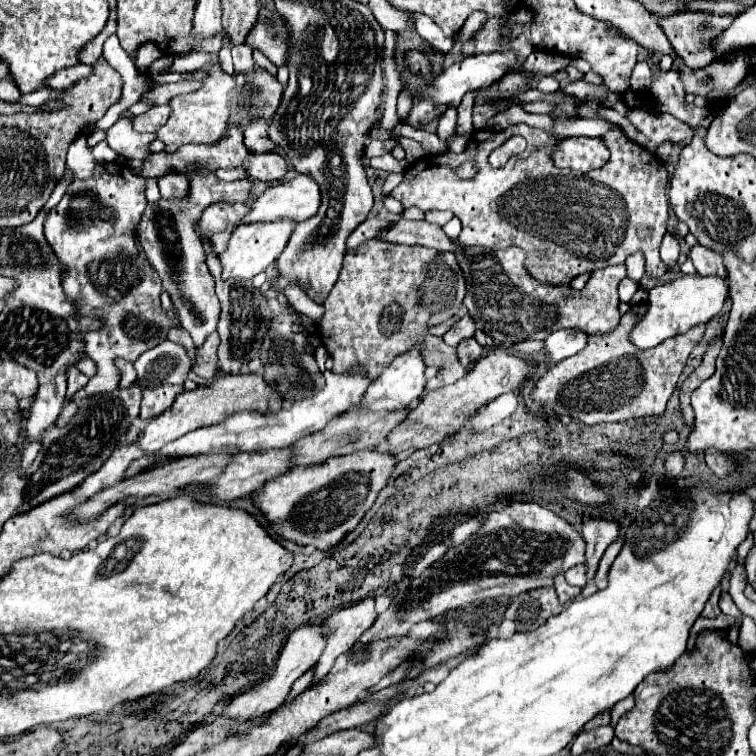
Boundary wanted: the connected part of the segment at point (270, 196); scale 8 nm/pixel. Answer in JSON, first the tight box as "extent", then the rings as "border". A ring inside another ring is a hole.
{"extent":[240,174,320,224],"border":[[[298,174],[278,186],[266,188],[250,204],[250,212],[240,222],[254,224],[292,220],[298,224],[308,216],[314,216],[318,212],[318,206],[320,206],[318,184],[312,178]]]}

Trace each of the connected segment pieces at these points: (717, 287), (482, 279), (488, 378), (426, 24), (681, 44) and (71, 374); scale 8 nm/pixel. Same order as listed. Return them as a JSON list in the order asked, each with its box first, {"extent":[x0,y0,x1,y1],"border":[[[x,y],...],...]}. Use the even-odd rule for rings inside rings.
[{"extent":[628,274,728,350],"border":[[[698,274],[680,276],[680,278],[674,278],[668,284],[654,286],[650,290],[648,310],[634,324],[628,338],[640,350],[654,348],[656,344],[664,342],[666,338],[672,338],[676,334],[684,334],[688,328],[692,328],[692,326],[696,326],[700,322],[708,322],[714,316],[718,316],[722,306],[724,306],[726,296],[728,296],[728,280],[718,278],[718,276],[698,276]]]},{"extent":[382,218,628,346],"border":[[[400,218],[400,222],[396,222],[390,230],[382,232],[382,238],[398,244],[418,244],[434,248],[438,252],[454,252],[466,278],[464,306],[476,322],[476,328],[480,328],[488,336],[494,336],[492,340],[500,346],[512,346],[522,340],[544,340],[548,334],[560,328],[576,328],[582,332],[608,332],[618,326],[618,284],[628,276],[624,264],[593,271],[584,290],[574,290],[568,284],[546,286],[526,274],[526,256],[520,248],[462,248],[454,240],[450,240],[440,226],[426,220],[410,222]],[[502,320],[504,324],[510,324],[510,328],[502,328]]]},{"extent":[386,350,532,456],"border":[[[492,350],[486,358],[478,360],[468,370],[468,374],[464,374],[456,384],[444,386],[436,392],[428,392],[426,396],[422,396],[416,410],[412,408],[406,414],[404,422],[392,430],[392,436],[388,436],[386,452],[394,454],[394,456],[402,456],[402,452],[408,454],[408,450],[422,450],[422,448],[442,442],[446,436],[458,432],[462,426],[462,420],[470,418],[488,400],[494,400],[500,394],[520,388],[520,384],[526,380],[530,370],[532,370],[532,364],[524,362],[522,358],[514,356],[512,352]]]},{"extent":[414,14,452,54],"border":[[[414,14],[414,16],[416,16],[416,18],[414,18],[414,28],[416,28],[416,32],[418,32],[424,40],[428,40],[436,50],[440,50],[442,54],[450,52],[450,48],[452,48],[452,38],[444,36],[444,32],[440,32],[440,28],[436,28],[436,24],[434,24],[428,16],[424,16],[424,14]]]},{"extent":[658,12,738,70],"border":[[[678,12],[676,16],[664,16],[664,18],[658,16],[658,24],[664,30],[666,38],[670,40],[676,54],[682,58],[682,62],[692,70],[700,70],[700,68],[706,68],[714,62],[736,60],[738,52],[732,52],[732,56],[712,56],[712,52],[708,52],[708,48],[704,48],[704,44],[708,40],[712,40],[712,36],[716,36],[716,32],[724,32],[724,28],[728,28],[728,24],[732,24],[734,18],[736,16],[712,16],[706,12]]]},{"extent":[66,366,88,402],"border":[[[76,366],[68,368],[66,400],[68,402],[71,401],[74,394],[76,394],[78,390],[82,390],[86,384],[88,384],[88,376],[84,376],[80,370],[76,370]],[[76,376],[78,376],[78,378],[82,378],[82,382],[80,382],[80,380],[76,382]]]}]

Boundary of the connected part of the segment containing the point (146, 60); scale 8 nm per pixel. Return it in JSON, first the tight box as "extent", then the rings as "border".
{"extent":[137,43,161,67],"border":[[[152,43],[142,45],[137,53],[137,67],[150,67],[151,64],[161,57],[160,50]]]}

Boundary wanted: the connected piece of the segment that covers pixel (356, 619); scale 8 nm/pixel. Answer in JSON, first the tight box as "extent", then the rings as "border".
{"extent":[312,598,374,684],"border":[[[366,598],[350,608],[340,608],[326,618],[322,626],[326,648],[314,664],[312,684],[318,684],[332,670],[334,660],[342,652],[348,652],[348,648],[354,646],[354,642],[374,624],[374,620],[374,598]]]}

